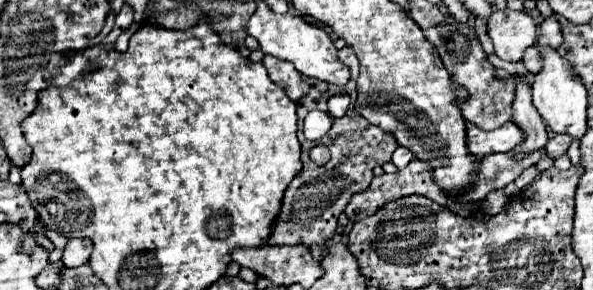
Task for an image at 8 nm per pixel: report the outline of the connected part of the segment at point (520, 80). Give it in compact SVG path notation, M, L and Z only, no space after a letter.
M513 75L515 79L515 99L513 99L513 121L523 127L525 141L521 147L515 151L519 153L529 153L535 149L543 149L545 143L549 141L547 137L547 127L543 125L541 115L535 111L531 103L531 89L525 77Z

